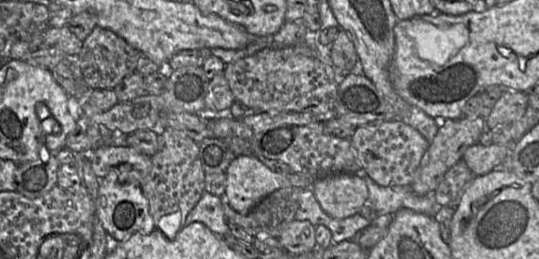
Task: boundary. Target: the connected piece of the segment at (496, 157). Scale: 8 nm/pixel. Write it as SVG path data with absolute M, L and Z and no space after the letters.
M474 144L465 151L462 159L475 176L482 176L494 170L505 158L507 152L508 145L482 146Z

